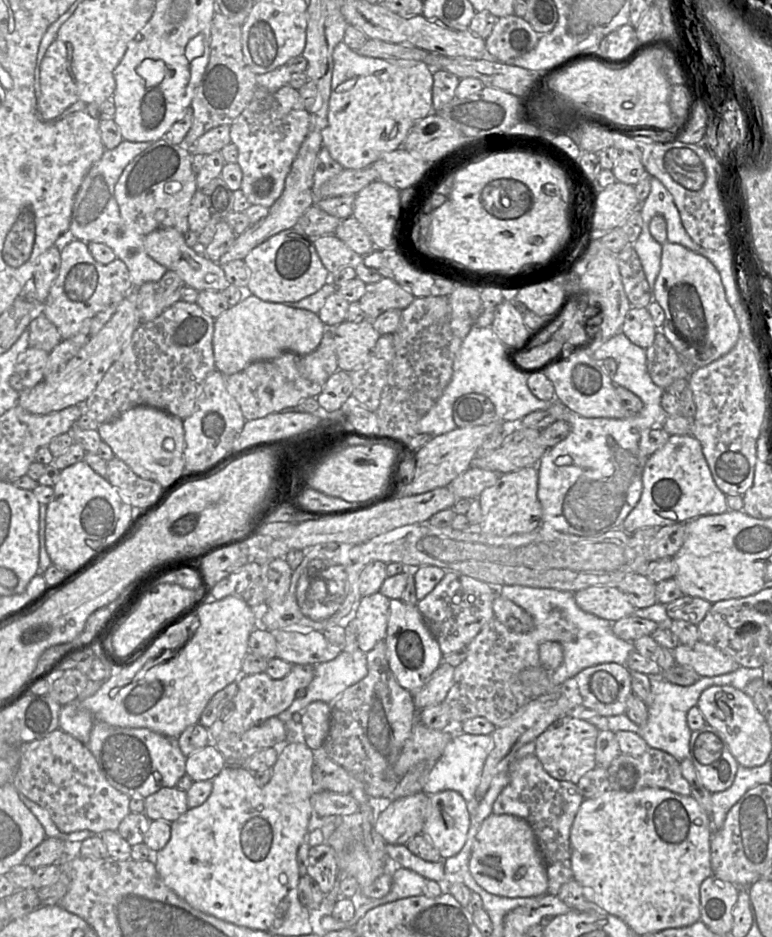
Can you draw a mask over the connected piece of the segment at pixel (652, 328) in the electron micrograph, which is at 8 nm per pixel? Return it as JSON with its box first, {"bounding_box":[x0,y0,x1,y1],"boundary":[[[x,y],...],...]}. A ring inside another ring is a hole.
{"bounding_box":[621,306,658,349],"boundary":[[[634,306],[627,312],[621,328],[632,343],[644,349],[651,346],[658,330],[647,308]]]}

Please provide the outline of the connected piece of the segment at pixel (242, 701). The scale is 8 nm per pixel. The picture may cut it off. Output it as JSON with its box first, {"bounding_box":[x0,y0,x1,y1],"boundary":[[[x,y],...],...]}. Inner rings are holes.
{"bounding_box":[223,664,314,734],"boundary":[[[295,664],[290,672],[282,679],[270,678],[265,672],[252,675],[241,675],[237,680],[238,691],[232,703],[234,711],[231,716],[224,721],[223,729],[229,733],[241,734],[249,730],[258,723],[277,717],[285,711],[297,698],[296,692],[299,689],[307,688],[314,678],[314,665]]]}

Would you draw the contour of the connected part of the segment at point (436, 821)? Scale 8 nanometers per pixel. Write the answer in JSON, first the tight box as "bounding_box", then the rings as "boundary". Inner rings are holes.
{"bounding_box":[422,790,471,859],"boundary":[[[454,790],[429,796],[422,834],[439,851],[442,859],[449,858],[459,853],[466,842],[471,820],[468,803]]]}

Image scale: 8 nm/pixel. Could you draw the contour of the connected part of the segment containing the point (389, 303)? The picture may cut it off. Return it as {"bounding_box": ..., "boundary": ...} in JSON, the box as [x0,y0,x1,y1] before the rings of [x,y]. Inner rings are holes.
{"bounding_box":[359,277,415,320],"boundary":[[[382,277],[376,283],[366,284],[365,293],[360,298],[359,303],[361,309],[366,314],[366,319],[374,320],[389,309],[405,309],[414,299],[415,297],[398,283],[392,279]]]}

